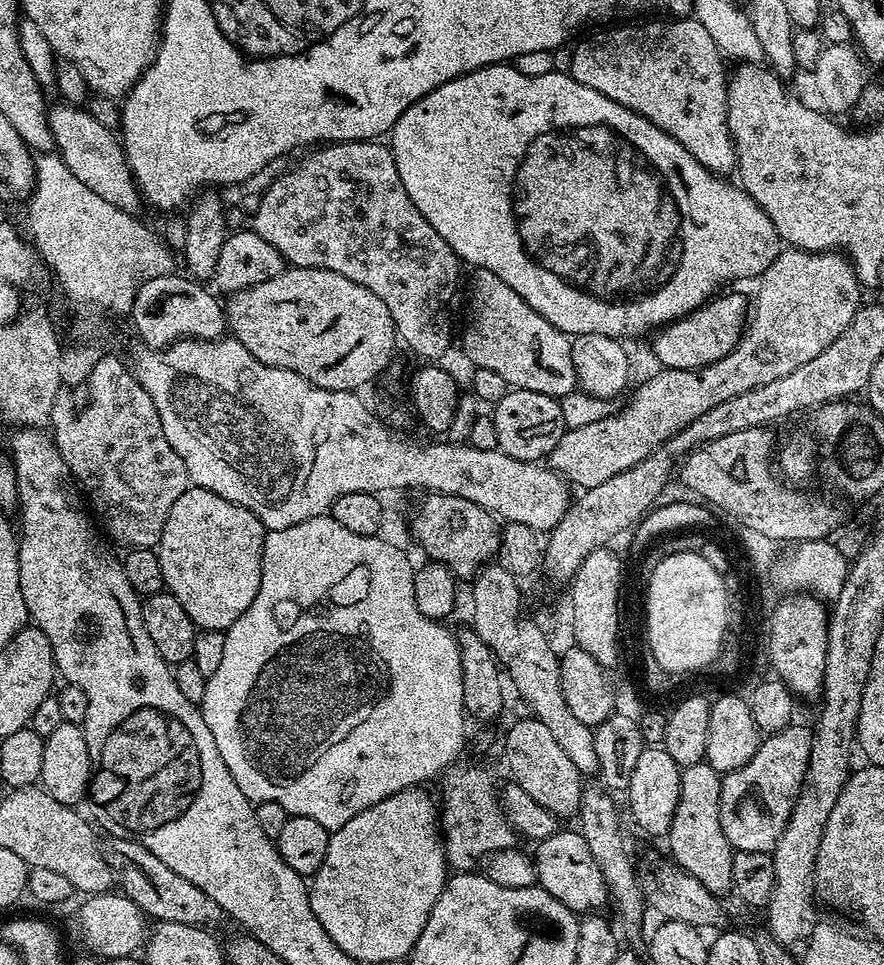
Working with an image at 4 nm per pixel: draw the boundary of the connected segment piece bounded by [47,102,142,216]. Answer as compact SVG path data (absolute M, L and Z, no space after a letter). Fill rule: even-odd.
M56 102L53 108L51 105L47 109L47 113L55 151L66 162L70 174L94 190L94 194L110 202L110 206L118 206L118 210L136 216L142 197L128 161L124 159L124 146L119 135L113 129L100 125L83 107L74 104Z

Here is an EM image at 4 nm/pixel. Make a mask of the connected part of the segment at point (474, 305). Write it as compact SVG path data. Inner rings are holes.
M485 268L471 272L462 350L472 366L496 372L513 389L526 389L557 398L575 391L577 382L573 359L570 358L571 339L546 322L496 274Z

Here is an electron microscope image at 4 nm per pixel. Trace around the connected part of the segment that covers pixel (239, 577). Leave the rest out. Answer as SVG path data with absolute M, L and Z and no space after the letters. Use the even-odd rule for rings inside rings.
M190 486L182 498L170 506L170 514L158 545L162 578L165 589L178 598L178 602L182 602L182 610L190 614L197 629L224 632L243 614L246 606L254 602L260 585L265 535L265 526L254 513L240 504L226 502L226 498L218 498L218 494L210 490Z

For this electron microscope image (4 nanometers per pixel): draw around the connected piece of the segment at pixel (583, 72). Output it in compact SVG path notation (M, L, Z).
M663 18L664 20L652 20L649 24L628 24L625 28L608 28L605 32L596 32L593 36L588 36L580 45L572 48L572 70L570 75L582 86L590 86L590 90L598 90L598 94L606 94L614 102L626 106L630 110L640 113L654 126L666 130L670 138L674 138L684 147L687 152L702 166L709 168L714 174L728 174L736 167L736 148L732 145L732 135L728 129L728 76L724 72L725 57L720 48L710 38L710 33L704 26L700 25L695 18Z

